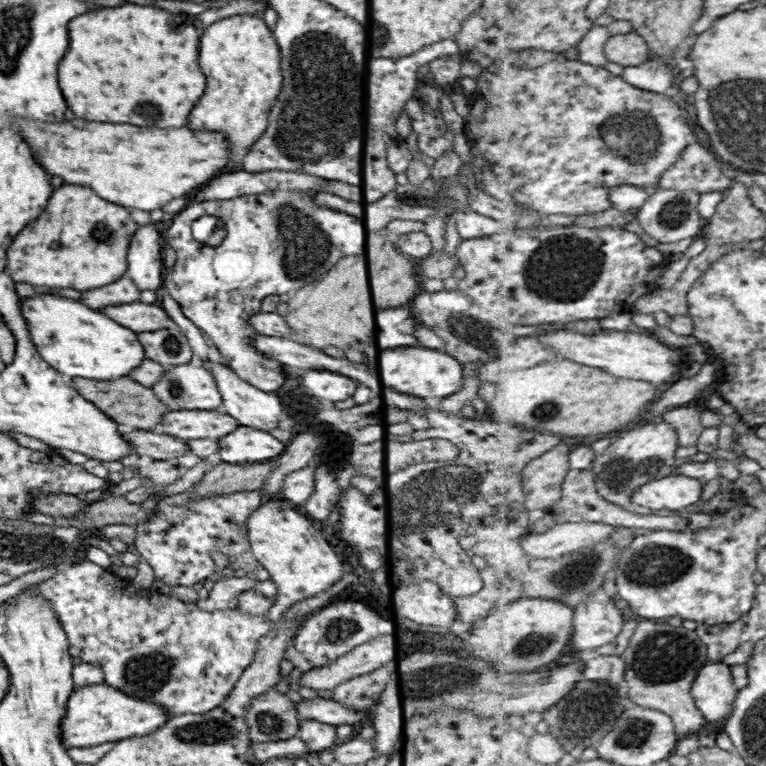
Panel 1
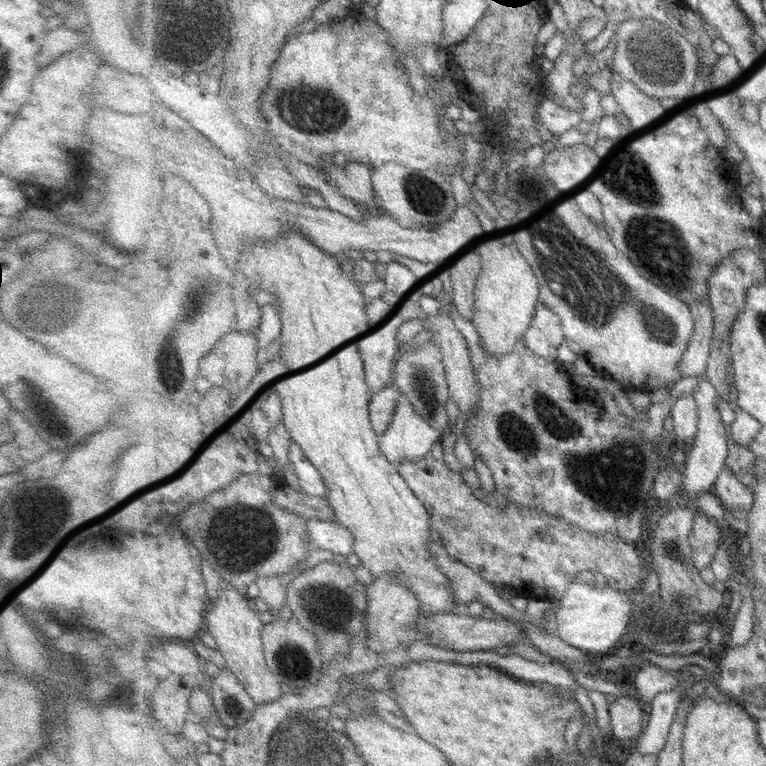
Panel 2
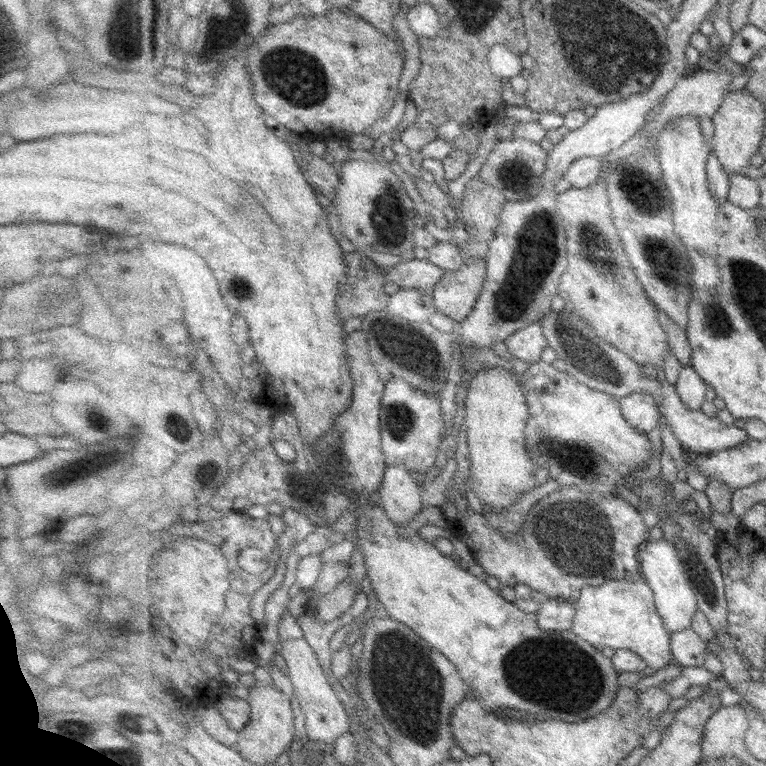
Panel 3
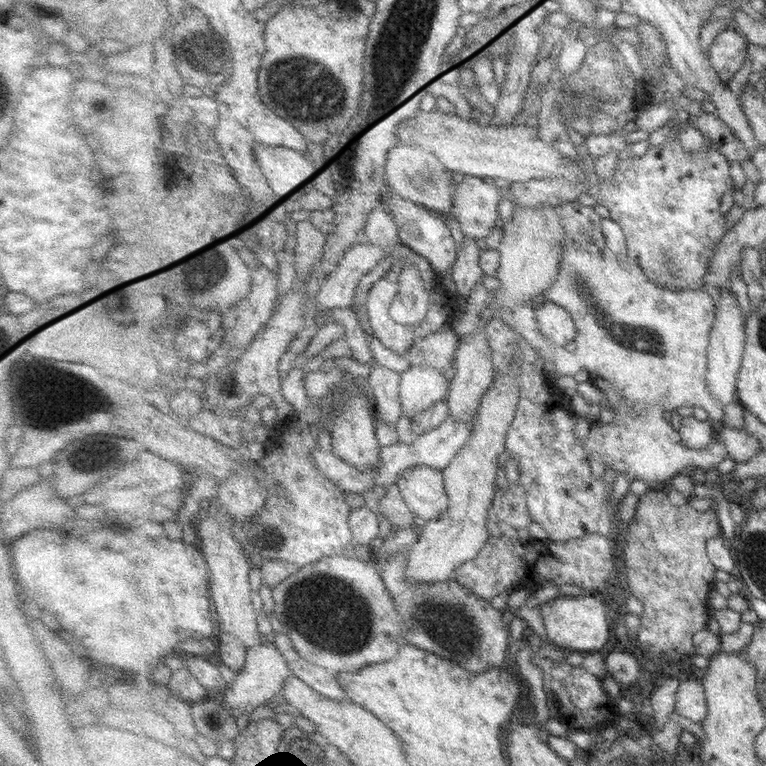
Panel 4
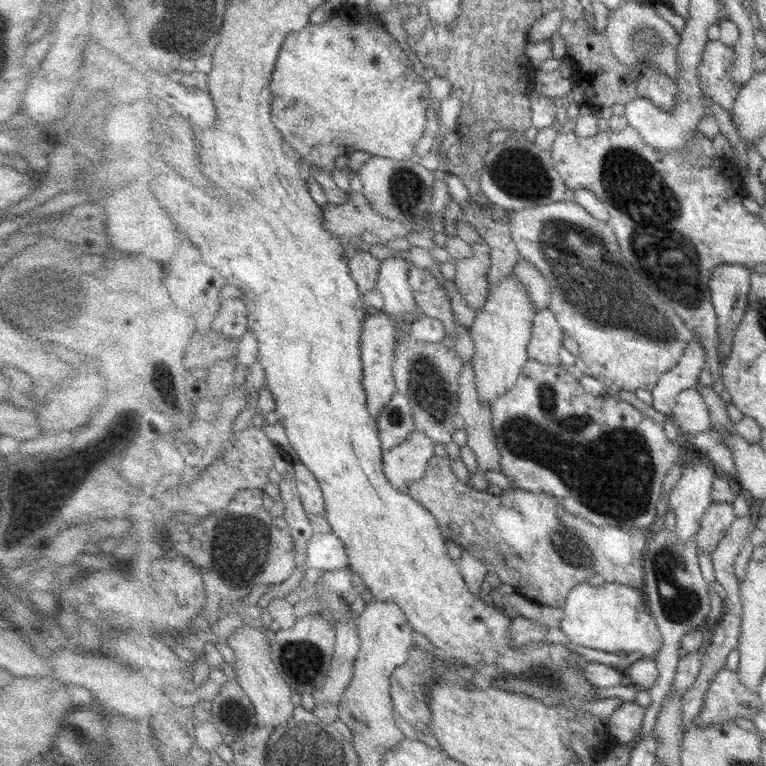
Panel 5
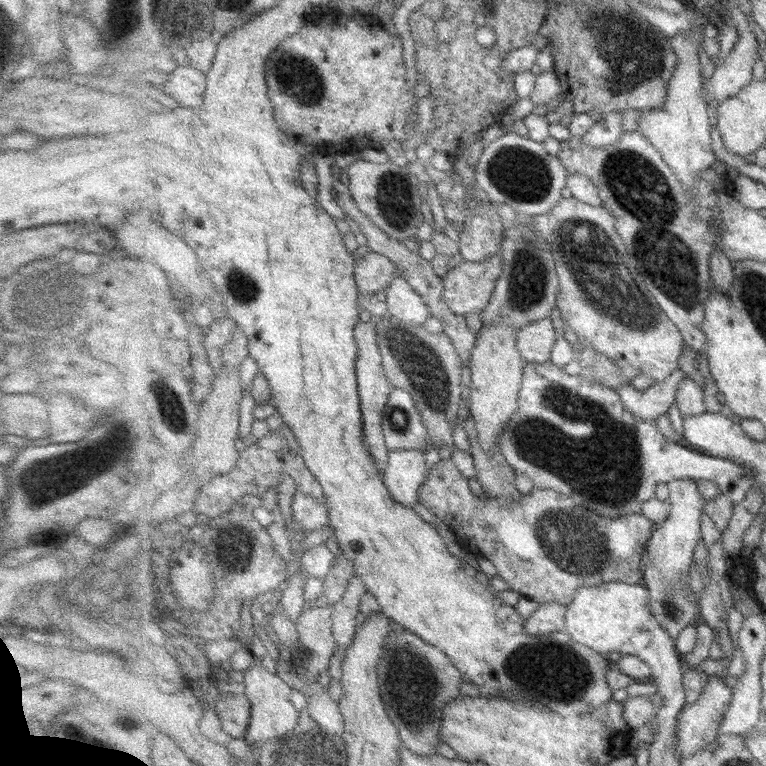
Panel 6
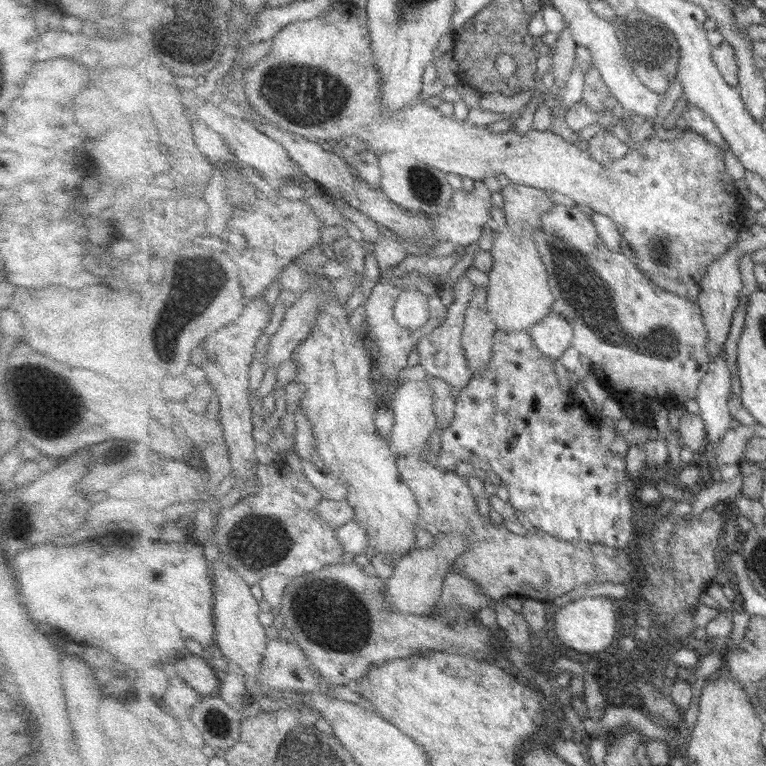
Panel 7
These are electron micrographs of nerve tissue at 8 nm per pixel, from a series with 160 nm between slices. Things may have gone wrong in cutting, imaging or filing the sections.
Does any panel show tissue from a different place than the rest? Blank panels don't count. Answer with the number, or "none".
1

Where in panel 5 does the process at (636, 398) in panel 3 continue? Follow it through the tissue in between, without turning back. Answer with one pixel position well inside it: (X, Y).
(686, 375)

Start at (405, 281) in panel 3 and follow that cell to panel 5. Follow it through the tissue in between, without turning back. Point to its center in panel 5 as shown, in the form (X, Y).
(366, 268)

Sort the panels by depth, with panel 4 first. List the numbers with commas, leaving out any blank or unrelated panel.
4, 7, 2, 5, 6, 3

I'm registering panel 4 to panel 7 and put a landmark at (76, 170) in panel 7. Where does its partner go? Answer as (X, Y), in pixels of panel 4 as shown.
(80, 176)

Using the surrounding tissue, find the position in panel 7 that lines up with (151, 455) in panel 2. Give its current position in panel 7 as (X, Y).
(143, 444)

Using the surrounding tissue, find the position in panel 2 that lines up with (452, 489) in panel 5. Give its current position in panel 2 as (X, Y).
(448, 484)

